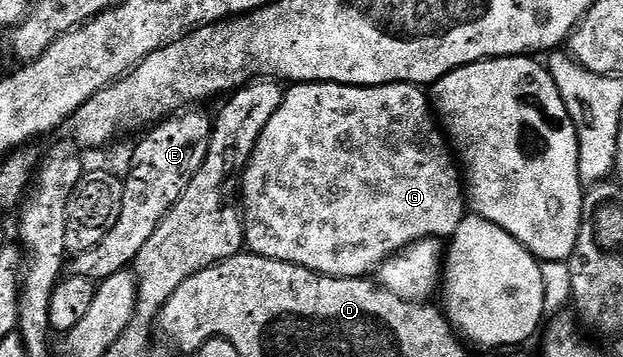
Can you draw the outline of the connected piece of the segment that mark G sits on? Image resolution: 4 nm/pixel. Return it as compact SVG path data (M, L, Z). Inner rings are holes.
M294 83L285 91L285 100L281 103L279 109L275 113L275 117L271 117L271 121L267 123L267 129L263 131L259 137L259 141L253 150L253 156L248 165L245 166L243 176L243 184L245 183L245 203L243 202L243 218L245 220L245 247L250 252L259 257L267 257L275 261L287 261L294 263L300 267L307 268L308 271L315 271L318 275L331 275L334 279L360 279L369 277L392 257L424 239L440 239L448 240L459 229L459 225L465 219L467 214L467 187L463 182L463 171L459 166L458 160L455 158L454 152L451 150L450 144L447 142L447 136L439 126L439 120L434 112L433 105L428 94L425 95L420 86L412 83L384 83L381 87L352 87L346 83Z

